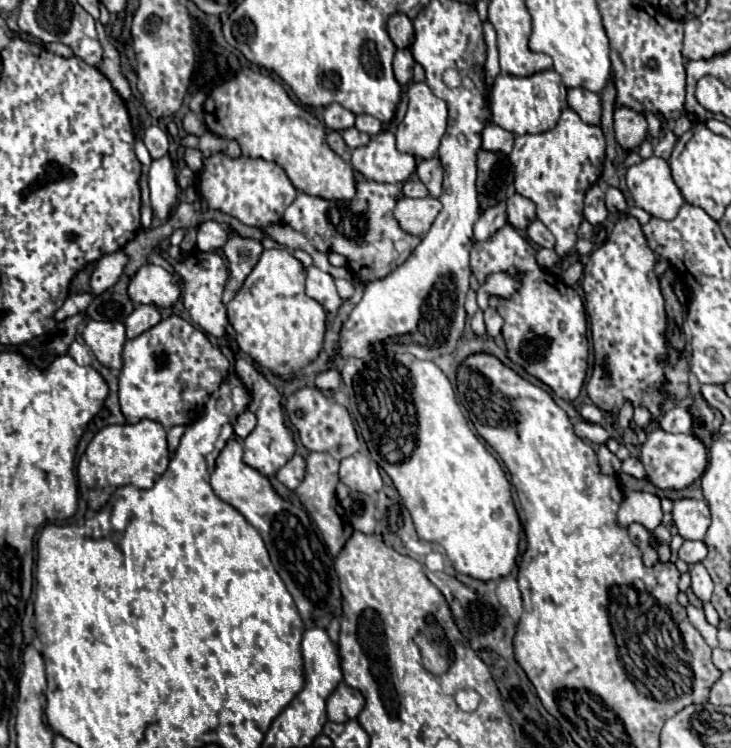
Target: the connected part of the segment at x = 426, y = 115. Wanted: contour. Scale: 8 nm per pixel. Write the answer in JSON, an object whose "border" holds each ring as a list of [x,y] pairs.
{"border":[[[412,81],[406,89],[406,95],[408,95],[408,111],[402,119],[402,123],[398,123],[398,131],[396,131],[398,151],[410,153],[414,157],[430,159],[430,157],[436,155],[436,151],[440,147],[440,139],[446,133],[446,123],[448,123],[446,103],[442,99],[438,99],[426,83]]]}

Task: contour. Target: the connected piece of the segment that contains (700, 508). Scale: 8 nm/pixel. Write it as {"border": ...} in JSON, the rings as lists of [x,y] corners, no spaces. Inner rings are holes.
{"border":[[[680,499],[674,501],[674,523],[682,539],[702,541],[710,525],[710,511],[704,501]]]}

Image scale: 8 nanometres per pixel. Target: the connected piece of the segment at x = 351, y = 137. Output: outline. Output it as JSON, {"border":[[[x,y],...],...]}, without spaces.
{"border":[[[356,127],[344,129],[344,131],[342,131],[342,137],[344,137],[344,141],[348,143],[348,147],[350,147],[350,149],[356,149],[356,147],[360,147],[360,145],[366,145],[366,143],[370,141],[370,137],[368,137],[366,133],[358,131]]]}

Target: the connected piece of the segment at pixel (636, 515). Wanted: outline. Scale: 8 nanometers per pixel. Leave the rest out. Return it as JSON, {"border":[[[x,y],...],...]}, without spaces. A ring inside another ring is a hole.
{"border":[[[646,491],[628,493],[618,509],[618,525],[628,527],[630,523],[640,523],[648,531],[654,531],[662,521],[660,499]]]}

